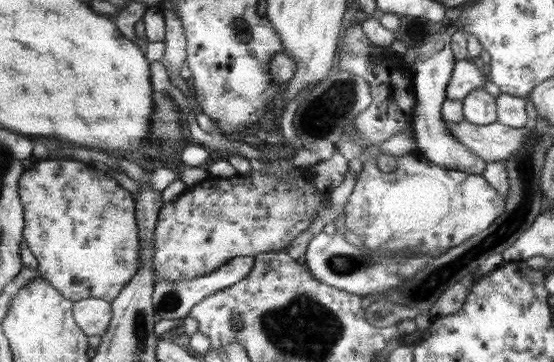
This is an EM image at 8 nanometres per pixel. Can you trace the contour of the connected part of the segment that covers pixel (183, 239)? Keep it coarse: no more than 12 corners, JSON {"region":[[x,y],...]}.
{"region":[[309,169],[208,175],[161,207],[156,282],[286,251],[329,207]]}

